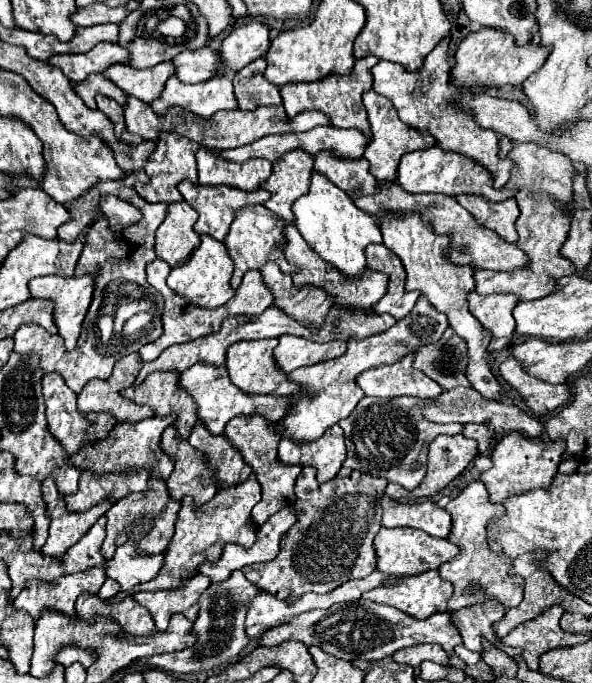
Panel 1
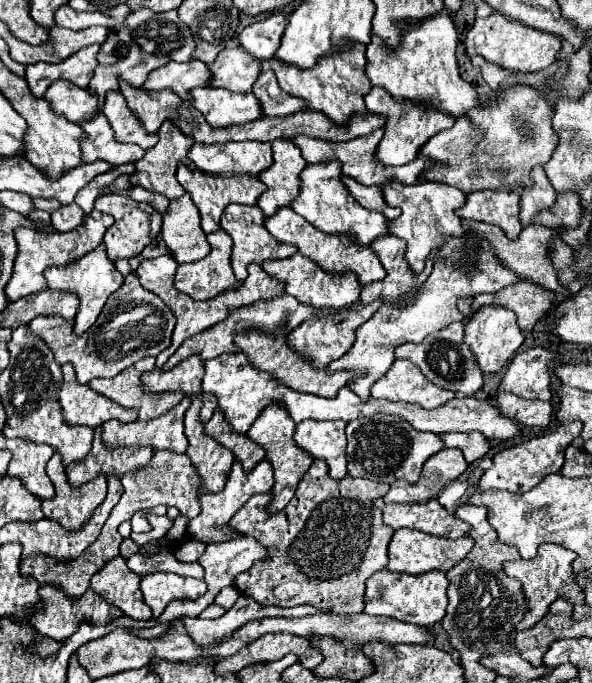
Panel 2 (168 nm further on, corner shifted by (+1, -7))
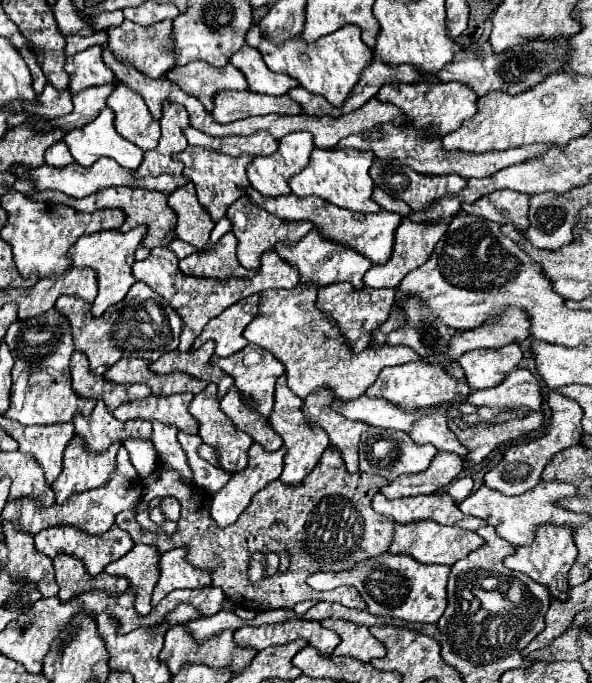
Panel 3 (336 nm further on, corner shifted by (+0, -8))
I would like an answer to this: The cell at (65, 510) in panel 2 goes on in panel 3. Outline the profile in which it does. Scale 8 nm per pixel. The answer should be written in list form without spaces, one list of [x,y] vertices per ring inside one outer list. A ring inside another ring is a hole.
[[[74,436],[66,446],[62,472],[56,478],[56,484],[52,484],[56,502],[62,504],[74,492],[104,486],[116,466],[116,452],[120,446],[122,444],[112,444],[104,452],[92,452],[86,448],[84,438]]]

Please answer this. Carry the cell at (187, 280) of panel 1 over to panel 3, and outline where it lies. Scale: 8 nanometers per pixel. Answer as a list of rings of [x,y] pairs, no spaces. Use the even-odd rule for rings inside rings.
[[[232,232],[224,234],[214,248],[196,252],[180,260],[180,272],[186,276],[204,276],[204,278],[230,278],[230,276],[254,276],[256,270],[244,270],[236,256],[238,240]]]

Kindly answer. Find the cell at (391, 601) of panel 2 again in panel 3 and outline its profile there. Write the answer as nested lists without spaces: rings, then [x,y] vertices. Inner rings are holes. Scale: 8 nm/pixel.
[[[384,552],[380,556],[362,560],[360,564],[356,564],[356,568],[352,570],[344,570],[344,572],[314,572],[308,576],[308,586],[314,590],[332,590],[336,586],[354,586],[360,596],[364,598],[368,612],[370,614],[378,614],[378,616],[392,616],[392,618],[400,618],[404,622],[436,622],[444,610],[446,610],[446,578],[450,574],[450,566],[426,566],[420,564],[418,560],[412,560],[410,556],[392,556],[390,552]]]

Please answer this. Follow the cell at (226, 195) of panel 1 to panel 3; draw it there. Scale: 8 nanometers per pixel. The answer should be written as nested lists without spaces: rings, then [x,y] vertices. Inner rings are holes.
[[[186,146],[186,150],[182,150],[178,154],[178,160],[184,162],[184,176],[196,184],[198,200],[210,212],[214,222],[218,222],[226,214],[226,208],[234,200],[242,198],[246,194],[246,188],[250,186],[250,182],[246,178],[246,166],[252,160],[252,156],[232,158],[232,156],[226,156],[220,152],[208,152],[208,148]]]

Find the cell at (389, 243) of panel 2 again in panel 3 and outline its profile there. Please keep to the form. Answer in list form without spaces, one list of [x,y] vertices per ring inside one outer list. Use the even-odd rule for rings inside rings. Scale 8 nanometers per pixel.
[[[404,218],[402,224],[396,230],[396,242],[394,242],[394,252],[392,252],[390,260],[386,264],[372,266],[366,272],[366,276],[364,276],[364,284],[370,286],[370,288],[396,288],[400,284],[400,280],[410,270],[422,266],[428,260],[428,256],[434,250],[434,244],[444,236],[446,230],[448,230],[448,224],[446,222],[438,222],[438,224],[418,224],[418,222],[412,222],[412,220]]]

